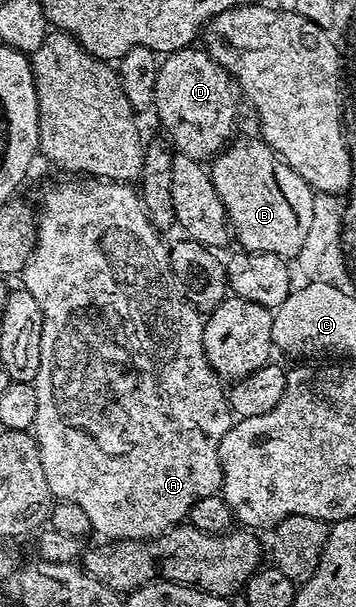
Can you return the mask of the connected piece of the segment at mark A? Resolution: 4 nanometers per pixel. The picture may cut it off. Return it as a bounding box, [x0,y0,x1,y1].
[20,178,235,542]

